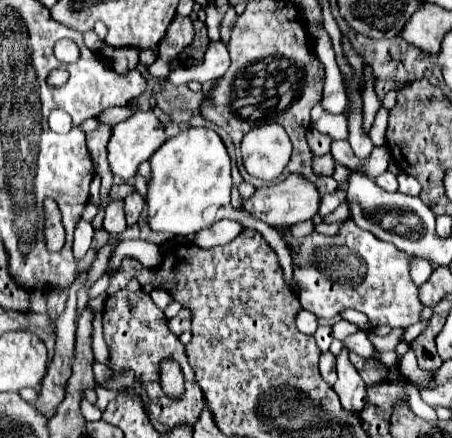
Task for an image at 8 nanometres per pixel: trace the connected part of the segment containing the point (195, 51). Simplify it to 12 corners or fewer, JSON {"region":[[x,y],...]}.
{"region":[[203,22],[195,26],[195,38],[189,48],[179,54],[185,68],[203,62],[209,46],[207,28]]}

